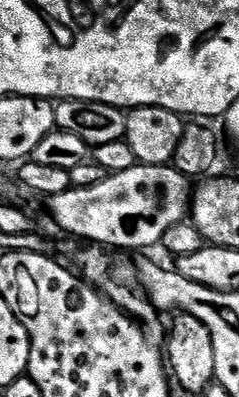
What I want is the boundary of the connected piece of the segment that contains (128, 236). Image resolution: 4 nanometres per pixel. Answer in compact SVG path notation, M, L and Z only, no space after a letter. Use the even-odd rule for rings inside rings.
M137 164L127 171L110 173L107 179L93 186L79 186L59 195L48 198L49 213L58 225L67 232L83 237L99 247L113 249L149 249L160 246L163 235L171 231L191 213L191 181L184 174L176 172L172 164L143 165Z

